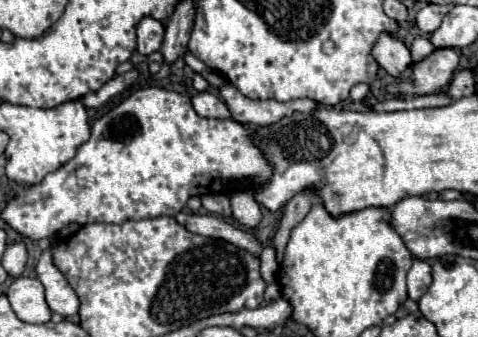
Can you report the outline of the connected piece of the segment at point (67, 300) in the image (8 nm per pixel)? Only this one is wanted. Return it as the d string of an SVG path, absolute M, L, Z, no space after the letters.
M50 249L42 253L38 265L36 265L36 277L44 285L46 291L46 303L54 313L60 313L64 317L78 313L78 297L74 289L68 285L64 275L54 267Z

